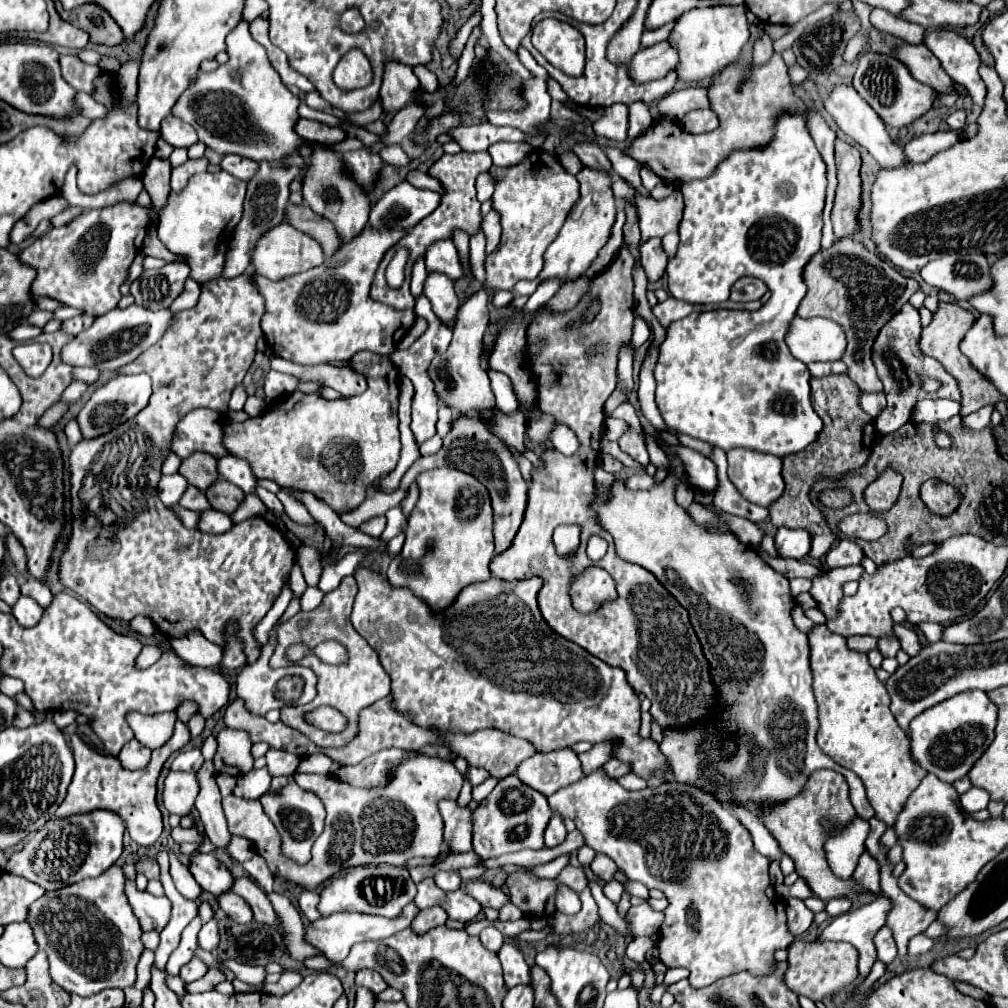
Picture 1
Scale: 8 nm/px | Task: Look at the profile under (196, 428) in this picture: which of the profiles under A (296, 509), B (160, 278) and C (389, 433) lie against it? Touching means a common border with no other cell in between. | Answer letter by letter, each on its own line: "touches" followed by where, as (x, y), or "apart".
A: apart
B: apart
C: touches (224, 440)

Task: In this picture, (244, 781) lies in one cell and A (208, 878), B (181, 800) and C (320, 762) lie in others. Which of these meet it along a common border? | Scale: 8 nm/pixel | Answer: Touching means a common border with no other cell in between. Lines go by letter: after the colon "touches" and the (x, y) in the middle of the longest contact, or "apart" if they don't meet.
A: apart
B: apart
C: apart

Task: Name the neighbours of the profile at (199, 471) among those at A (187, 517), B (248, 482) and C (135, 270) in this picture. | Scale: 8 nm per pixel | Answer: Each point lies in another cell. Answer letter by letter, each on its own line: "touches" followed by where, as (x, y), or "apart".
A: apart
B: touches (216, 469)
C: apart

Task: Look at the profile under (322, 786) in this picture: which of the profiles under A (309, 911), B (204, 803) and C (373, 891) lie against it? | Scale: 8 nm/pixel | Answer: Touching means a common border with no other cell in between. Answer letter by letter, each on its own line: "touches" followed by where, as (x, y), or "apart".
A: touches (308, 888)
B: touches (225, 816)
C: touches (362, 866)

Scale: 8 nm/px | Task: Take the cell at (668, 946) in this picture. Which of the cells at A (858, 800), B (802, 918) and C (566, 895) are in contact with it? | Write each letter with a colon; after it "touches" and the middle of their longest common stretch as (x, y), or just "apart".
A: touches (702, 790)
B: touches (786, 920)
C: apart

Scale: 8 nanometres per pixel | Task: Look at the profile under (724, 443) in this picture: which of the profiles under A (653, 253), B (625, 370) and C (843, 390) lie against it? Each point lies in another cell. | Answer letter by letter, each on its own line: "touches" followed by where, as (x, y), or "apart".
A: touches (665, 267)
B: apart
C: touches (817, 415)

